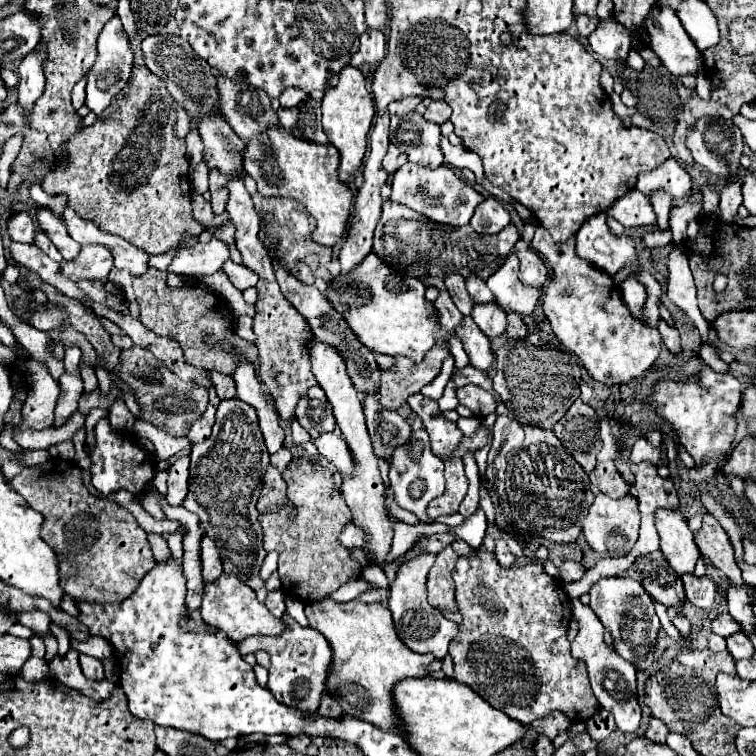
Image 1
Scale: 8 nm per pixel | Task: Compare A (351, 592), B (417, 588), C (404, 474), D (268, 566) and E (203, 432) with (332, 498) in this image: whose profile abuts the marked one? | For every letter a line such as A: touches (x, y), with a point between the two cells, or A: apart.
A: touches (342, 585)
B: apart
C: apart
D: touches (278, 557)
E: apart

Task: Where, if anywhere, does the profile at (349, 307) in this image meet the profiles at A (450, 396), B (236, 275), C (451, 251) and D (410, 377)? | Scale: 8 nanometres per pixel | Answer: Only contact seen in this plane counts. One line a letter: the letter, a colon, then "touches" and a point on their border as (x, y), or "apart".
A: apart
B: apart
C: touches (393, 266)
D: touches (411, 359)

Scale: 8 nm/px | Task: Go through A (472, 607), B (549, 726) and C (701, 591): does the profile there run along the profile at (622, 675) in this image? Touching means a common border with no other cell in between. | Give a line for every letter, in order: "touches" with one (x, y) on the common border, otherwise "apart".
A: touches (586, 673)
B: apart
C: apart

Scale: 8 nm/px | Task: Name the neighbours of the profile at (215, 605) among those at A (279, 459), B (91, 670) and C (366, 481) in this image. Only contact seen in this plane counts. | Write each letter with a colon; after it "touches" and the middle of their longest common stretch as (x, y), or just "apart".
A: apart
B: apart
C: apart

